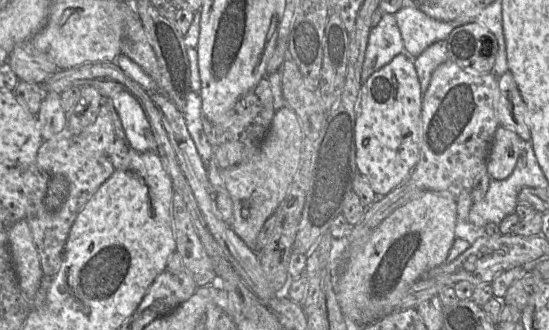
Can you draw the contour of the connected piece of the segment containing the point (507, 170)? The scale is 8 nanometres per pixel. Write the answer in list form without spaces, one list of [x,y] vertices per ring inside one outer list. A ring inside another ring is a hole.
[[[499,125],[496,129],[487,161],[491,179],[504,180],[513,172],[520,153],[521,138],[511,128]]]

